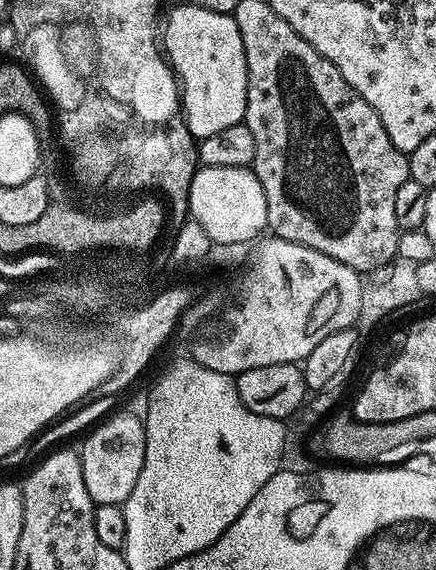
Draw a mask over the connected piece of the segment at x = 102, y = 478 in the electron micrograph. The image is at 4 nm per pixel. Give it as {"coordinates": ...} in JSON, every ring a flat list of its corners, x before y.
{"coordinates":[[113,415,104,418,81,446,85,489,89,489,89,497,96,505,126,503,129,493,133,493,133,485,137,485,145,461,144,420,135,415]]}

